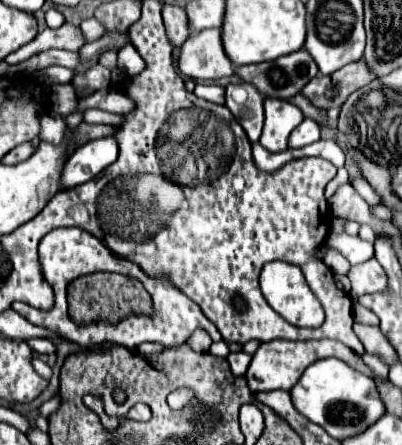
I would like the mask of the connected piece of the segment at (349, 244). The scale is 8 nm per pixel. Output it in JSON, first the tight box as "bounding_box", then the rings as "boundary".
{"bounding_box":[326,232,374,264],"boundary":[[[328,232],[326,246],[338,250],[344,258],[348,258],[350,264],[360,264],[360,262],[366,262],[374,256],[374,246],[370,242],[364,242],[358,236],[350,236],[344,232],[342,234]]]}

